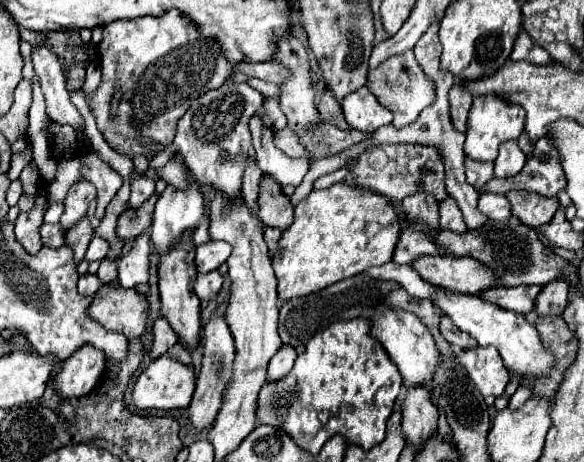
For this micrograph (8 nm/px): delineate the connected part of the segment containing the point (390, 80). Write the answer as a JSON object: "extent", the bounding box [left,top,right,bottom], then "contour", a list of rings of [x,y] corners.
{"extent":[367,50,433,128],"contour":[[[413,50],[385,60],[381,66],[377,66],[377,70],[369,70],[367,86],[377,96],[377,100],[393,112],[395,128],[405,128],[413,124],[419,118],[421,110],[433,102],[433,82],[429,82],[425,72],[417,64]]]}

